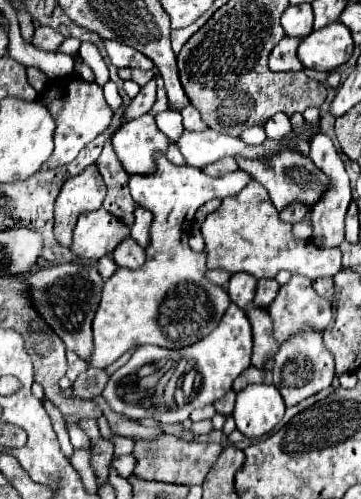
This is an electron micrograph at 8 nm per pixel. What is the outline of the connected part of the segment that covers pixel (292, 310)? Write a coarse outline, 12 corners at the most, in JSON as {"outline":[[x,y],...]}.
{"outline":[[292,277],[268,307],[274,337],[324,329],[332,309],[312,281]]}

